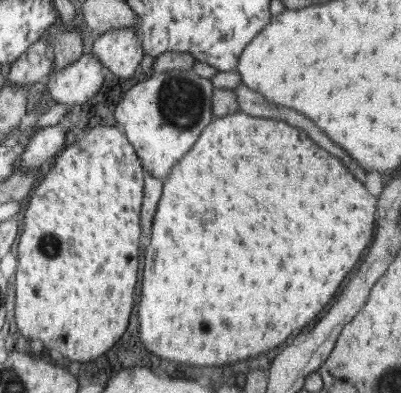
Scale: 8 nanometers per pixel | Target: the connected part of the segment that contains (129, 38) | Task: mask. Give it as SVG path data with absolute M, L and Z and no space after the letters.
M124 27L99 35L93 43L92 54L99 58L106 71L129 79L134 76L145 53L139 35L133 28Z

